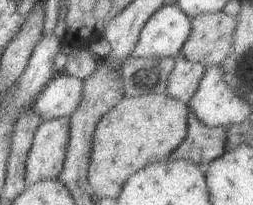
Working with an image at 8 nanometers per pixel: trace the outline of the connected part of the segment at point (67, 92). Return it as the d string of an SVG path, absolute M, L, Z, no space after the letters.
M63 73L49 81L38 94L33 108L42 122L70 117L83 98L83 81Z

